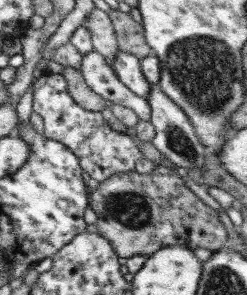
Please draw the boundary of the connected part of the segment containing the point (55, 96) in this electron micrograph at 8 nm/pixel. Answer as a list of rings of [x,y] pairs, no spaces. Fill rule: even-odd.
[[[45,71],[35,80],[31,89],[29,96],[33,98],[33,112],[41,116],[46,137],[70,147],[79,156],[83,170],[93,179],[100,183],[115,173],[135,171],[137,160],[144,157],[133,138],[125,130],[113,130],[101,112],[91,112],[77,104],[68,92],[68,82],[63,74]]]

